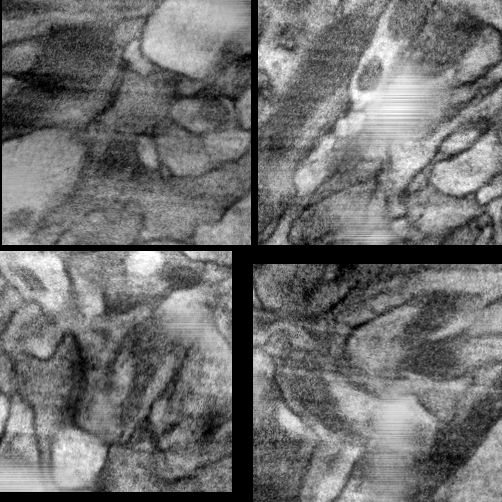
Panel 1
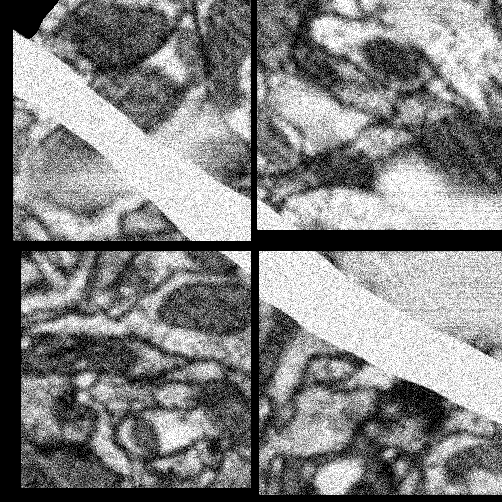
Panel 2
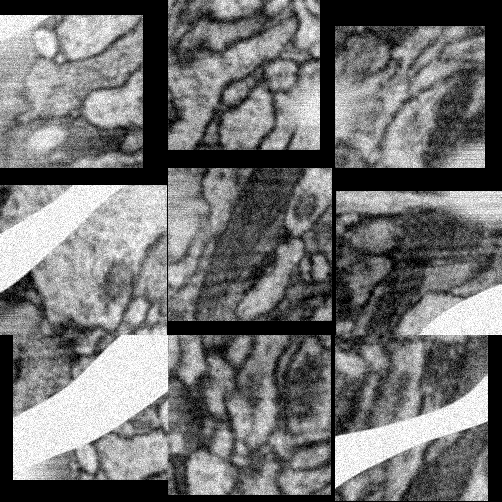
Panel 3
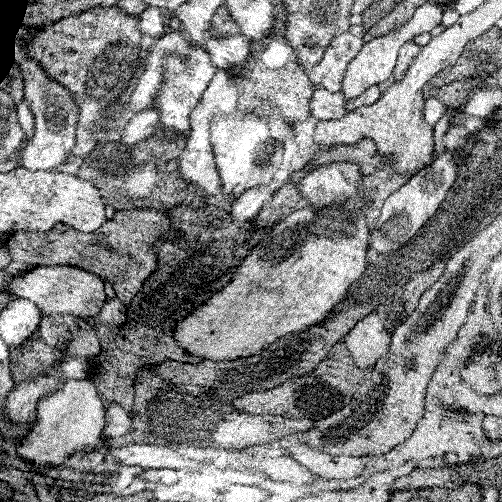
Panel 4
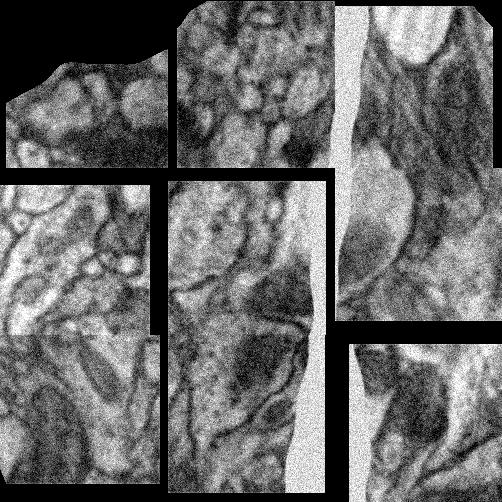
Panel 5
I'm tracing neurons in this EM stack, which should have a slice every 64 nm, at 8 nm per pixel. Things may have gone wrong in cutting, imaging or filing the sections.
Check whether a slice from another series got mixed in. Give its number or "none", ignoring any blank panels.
none

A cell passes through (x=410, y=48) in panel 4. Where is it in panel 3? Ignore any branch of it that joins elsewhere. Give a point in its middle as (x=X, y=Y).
(x=213, y=136)

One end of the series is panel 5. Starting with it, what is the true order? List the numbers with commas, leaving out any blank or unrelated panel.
5, 2, 1, 3, 4

